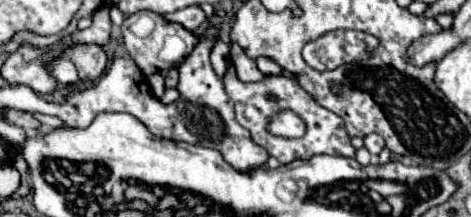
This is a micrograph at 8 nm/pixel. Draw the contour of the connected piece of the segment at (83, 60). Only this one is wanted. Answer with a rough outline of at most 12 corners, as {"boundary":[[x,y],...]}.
{"boundary":[[74,46],[64,52],[80,80],[96,80],[108,58],[100,46]]}

